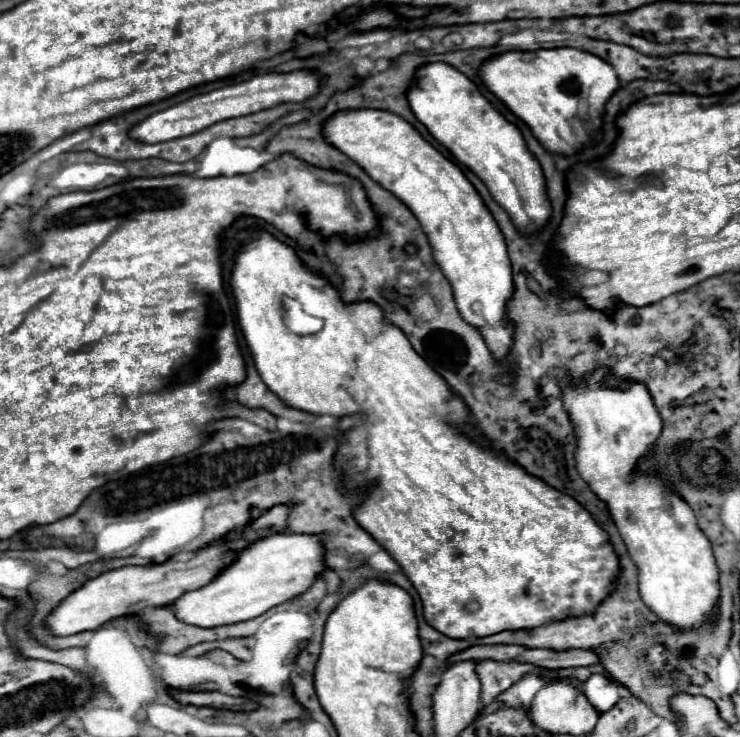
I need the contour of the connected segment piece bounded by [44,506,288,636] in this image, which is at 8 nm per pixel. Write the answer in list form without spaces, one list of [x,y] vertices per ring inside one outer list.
[[[274,506],[262,514],[258,514],[252,524],[246,528],[244,536],[232,536],[216,546],[206,546],[204,550],[196,552],[188,562],[164,562],[164,564],[150,564],[150,566],[124,566],[118,570],[104,572],[84,586],[74,590],[66,596],[44,620],[46,630],[52,636],[72,636],[84,630],[96,630],[102,624],[120,618],[120,616],[138,616],[148,606],[168,606],[174,598],[180,598],[186,590],[196,590],[198,586],[206,586],[210,578],[214,578],[214,570],[222,566],[222,558],[226,558],[226,550],[230,546],[246,546],[254,538],[264,538],[266,534],[278,532],[286,526],[286,506]]]

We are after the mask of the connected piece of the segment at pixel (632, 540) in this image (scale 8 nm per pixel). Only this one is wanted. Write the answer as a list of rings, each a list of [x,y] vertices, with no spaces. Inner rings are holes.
[[[600,366],[590,372],[584,380],[572,382],[570,378],[560,378],[564,408],[570,414],[570,422],[574,426],[576,436],[576,468],[580,476],[590,484],[590,488],[608,504],[614,524],[628,548],[630,558],[638,568],[638,590],[644,604],[666,624],[676,626],[680,632],[700,628],[718,620],[718,600],[720,600],[720,584],[718,584],[718,568],[712,556],[712,548],[708,538],[696,524],[696,516],[692,508],[678,498],[658,476],[654,474],[634,474],[632,468],[636,460],[650,450],[662,430],[660,414],[652,402],[652,396],[642,382],[626,380],[626,388],[606,386],[606,378],[610,376],[610,368]]]

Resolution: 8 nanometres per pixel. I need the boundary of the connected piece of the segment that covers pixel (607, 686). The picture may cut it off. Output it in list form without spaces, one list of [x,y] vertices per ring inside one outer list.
[[[594,674],[584,682],[584,694],[588,698],[588,702],[598,710],[598,712],[606,712],[610,710],[624,694],[624,686],[610,680],[608,676],[602,674]]]

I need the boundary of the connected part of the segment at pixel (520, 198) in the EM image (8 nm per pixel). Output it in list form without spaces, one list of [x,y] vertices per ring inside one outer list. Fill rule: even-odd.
[[[434,62],[428,66],[422,66],[416,72],[416,84],[410,88],[408,92],[408,100],[410,100],[410,108],[416,114],[416,118],[430,130],[430,134],[442,144],[446,146],[460,164],[468,166],[490,190],[492,198],[508,212],[508,216],[512,218],[514,226],[522,232],[522,234],[530,234],[530,232],[538,232],[542,230],[550,216],[552,216],[552,204],[550,198],[546,194],[546,178],[542,174],[540,162],[530,154],[522,132],[518,130],[518,126],[514,126],[512,122],[508,122],[478,90],[478,86],[464,76],[462,72],[458,72],[454,66],[444,64],[444,62]]]

